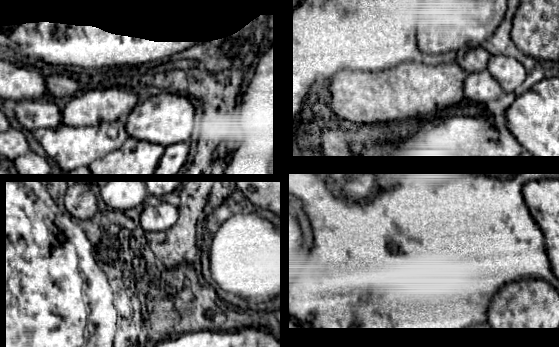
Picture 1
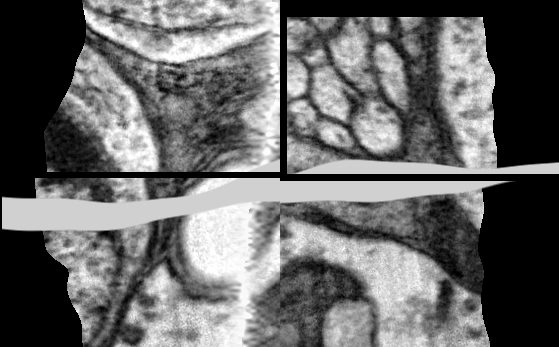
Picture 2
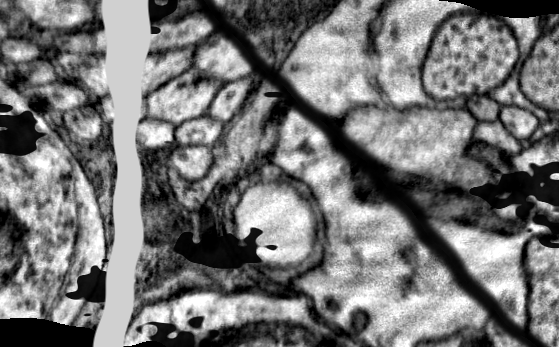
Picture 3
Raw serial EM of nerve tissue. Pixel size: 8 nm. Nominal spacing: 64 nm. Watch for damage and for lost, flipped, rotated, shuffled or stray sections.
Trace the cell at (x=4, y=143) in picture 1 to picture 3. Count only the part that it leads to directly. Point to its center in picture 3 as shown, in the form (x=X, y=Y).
(x=38, y=73)

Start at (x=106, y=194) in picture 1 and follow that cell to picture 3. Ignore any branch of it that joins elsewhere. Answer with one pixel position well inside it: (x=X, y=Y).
(x=151, y=133)

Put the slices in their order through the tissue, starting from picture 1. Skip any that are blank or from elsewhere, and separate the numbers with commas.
1, 2, 3

